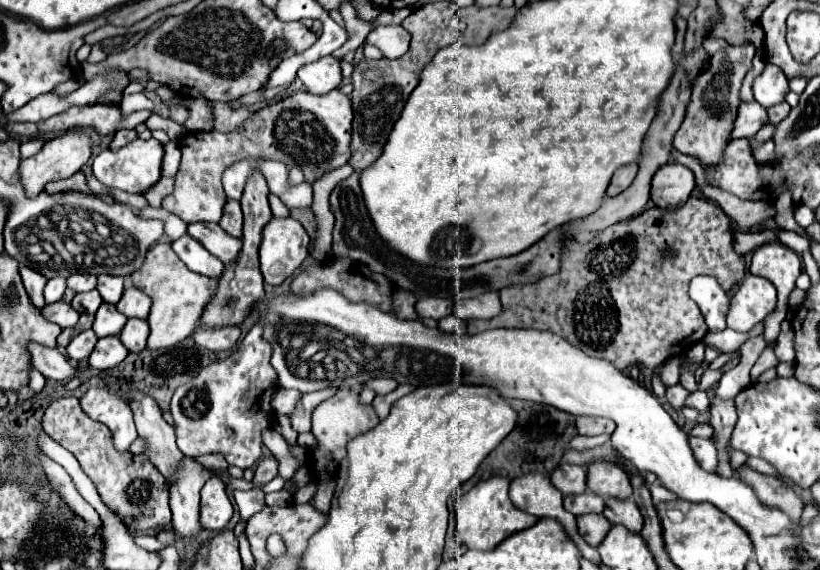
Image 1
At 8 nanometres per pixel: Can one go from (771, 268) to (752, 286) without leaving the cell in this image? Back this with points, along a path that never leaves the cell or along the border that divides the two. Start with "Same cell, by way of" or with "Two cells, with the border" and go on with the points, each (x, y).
Two cells, with the border (750, 274), (758, 275), (771, 281), (778, 293), (776, 309), (771, 311), (770, 316), (764, 322)

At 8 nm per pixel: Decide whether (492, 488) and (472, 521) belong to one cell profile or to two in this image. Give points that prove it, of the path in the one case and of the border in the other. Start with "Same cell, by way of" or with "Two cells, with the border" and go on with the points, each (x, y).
Same cell, by way of (481, 505)

